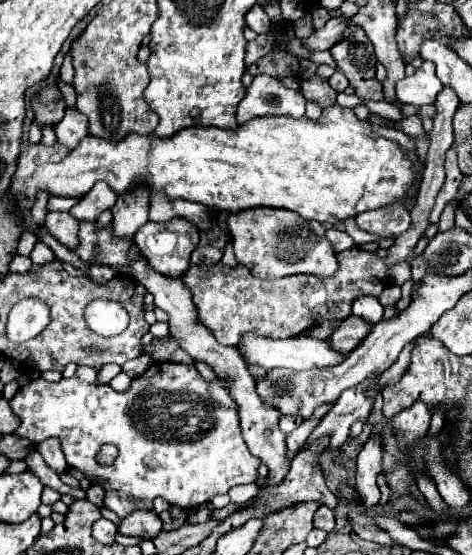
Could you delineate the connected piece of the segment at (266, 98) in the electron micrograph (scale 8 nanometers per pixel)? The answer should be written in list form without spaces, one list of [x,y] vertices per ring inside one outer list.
[[[265,73],[255,75],[251,87],[247,89],[245,99],[239,103],[237,123],[243,125],[245,121],[261,115],[303,117],[305,99],[301,91],[287,89],[279,79],[271,75],[265,75]]]

